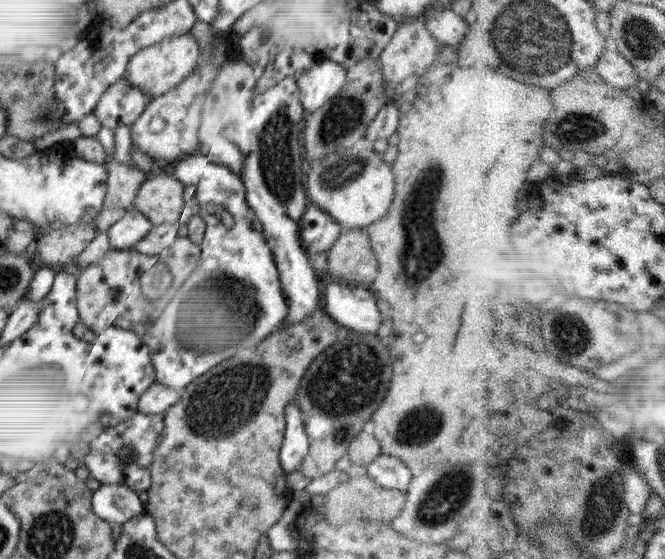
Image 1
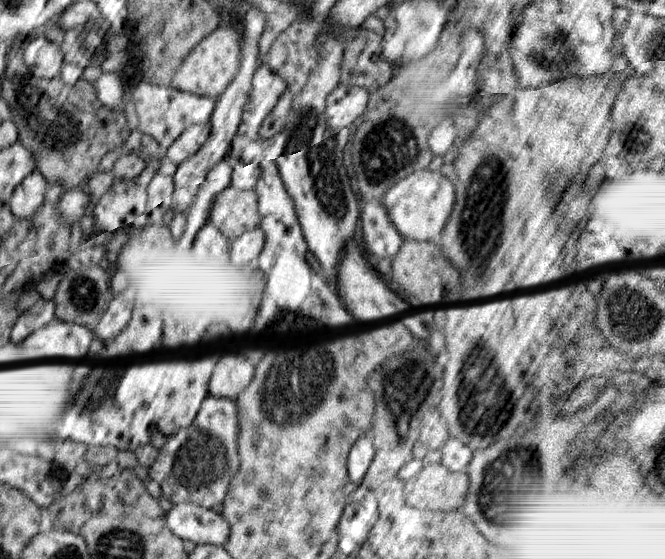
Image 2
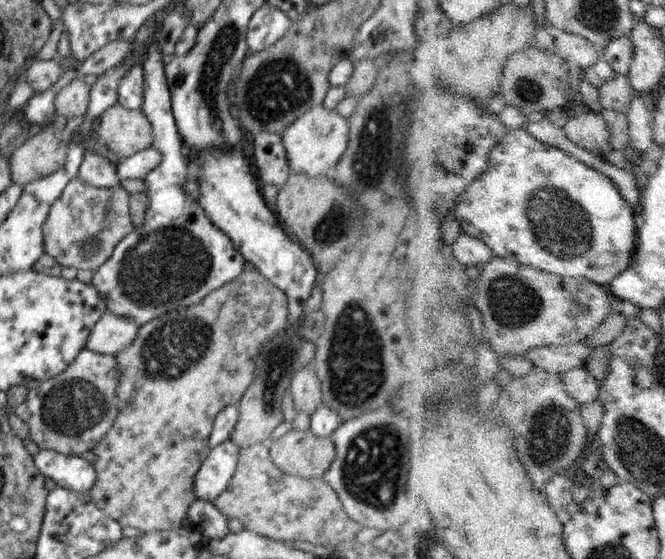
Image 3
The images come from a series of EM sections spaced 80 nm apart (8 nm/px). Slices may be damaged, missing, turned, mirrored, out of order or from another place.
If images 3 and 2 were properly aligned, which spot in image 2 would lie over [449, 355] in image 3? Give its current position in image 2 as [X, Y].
[573, 374]

